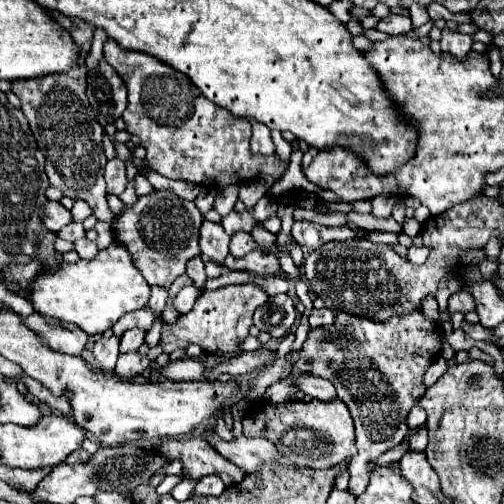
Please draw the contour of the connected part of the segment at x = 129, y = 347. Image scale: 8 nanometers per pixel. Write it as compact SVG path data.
M130 329L122 335L122 343L120 343L120 351L128 353L128 351L138 351L138 347L144 343L146 331L142 329Z

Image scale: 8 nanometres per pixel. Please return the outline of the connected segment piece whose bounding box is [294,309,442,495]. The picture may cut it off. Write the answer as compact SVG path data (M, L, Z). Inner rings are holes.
M338 311L332 325L310 329L302 345L294 371L318 375L332 381L338 397L348 405L356 427L358 455L350 463L350 491L360 495L368 487L368 459L380 457L388 449L402 443L408 425L406 417L416 399L424 395L422 383L426 369L442 351L442 329L420 311L396 315L388 323L360 319Z

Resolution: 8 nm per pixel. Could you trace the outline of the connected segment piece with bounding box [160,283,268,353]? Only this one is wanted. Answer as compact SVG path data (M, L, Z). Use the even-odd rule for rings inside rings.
M228 285L216 291L202 291L198 297L194 309L188 315L180 315L180 319L174 325L164 325L160 345L166 353L172 353L174 349L188 347L188 343L198 343L204 349L204 327L234 327L234 337L248 335L248 327L252 325L252 313L258 305L268 301L268 295L262 287L256 285Z

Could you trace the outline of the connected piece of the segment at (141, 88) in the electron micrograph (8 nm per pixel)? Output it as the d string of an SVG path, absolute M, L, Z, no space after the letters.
M114 39L104 43L104 59L118 71L128 89L128 107L122 115L126 131L140 137L152 171L168 179L204 187L244 185L262 173L276 181L284 177L288 161L280 161L276 153L254 155L250 151L250 123L246 119L234 119L230 111L208 101L200 89L174 67L146 53L126 51Z

